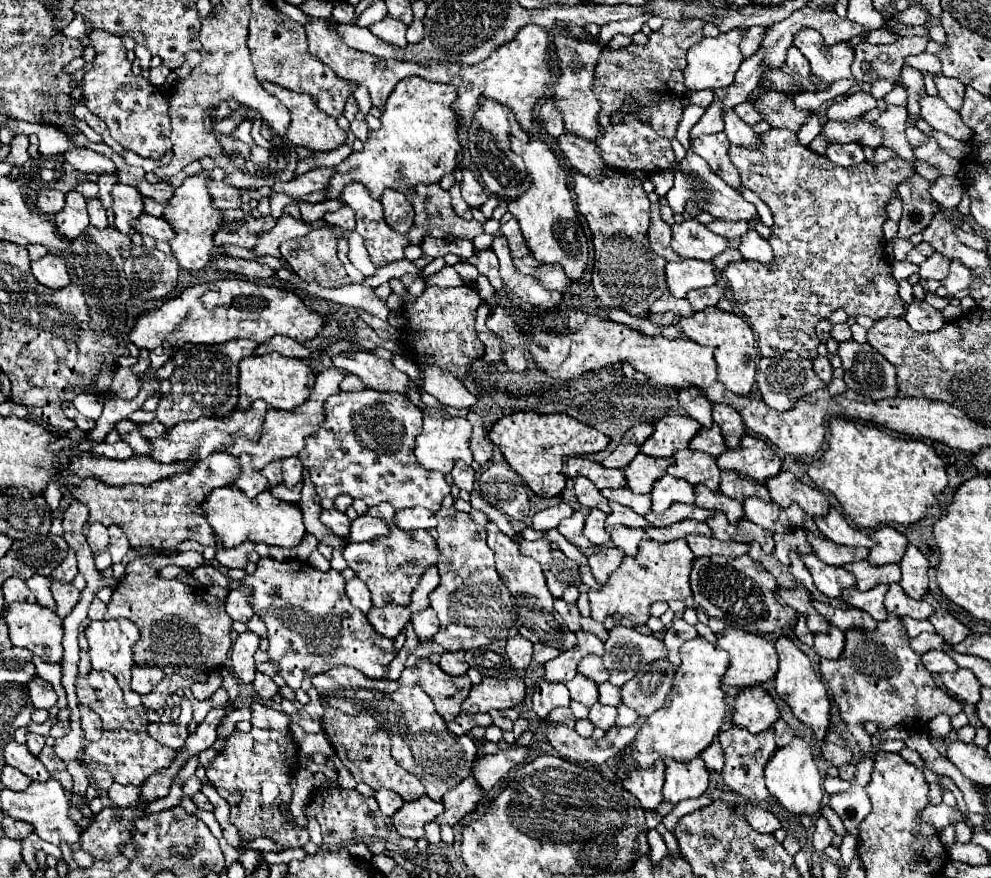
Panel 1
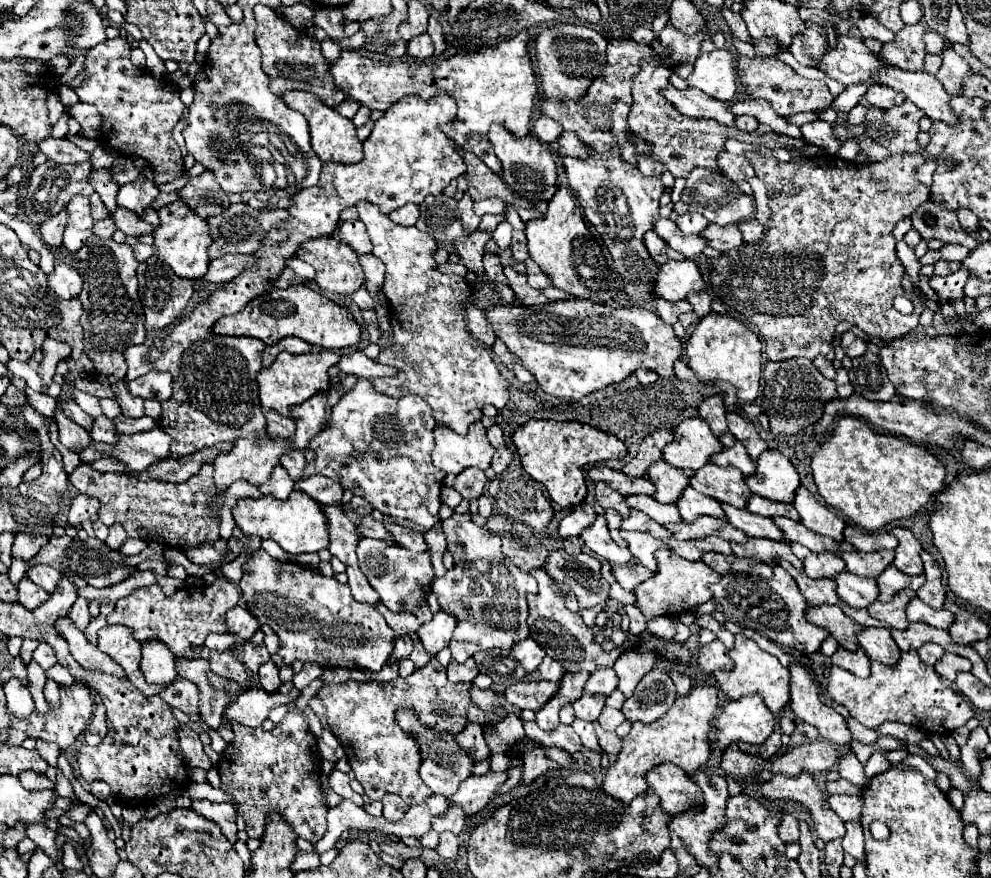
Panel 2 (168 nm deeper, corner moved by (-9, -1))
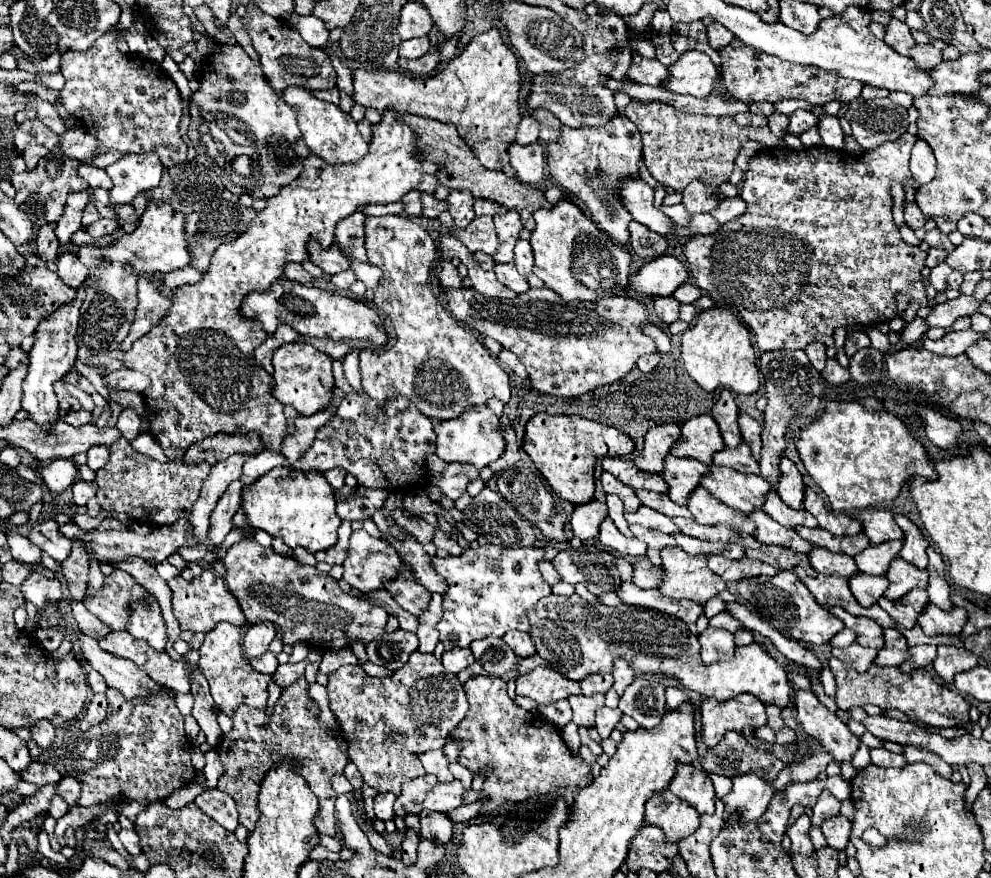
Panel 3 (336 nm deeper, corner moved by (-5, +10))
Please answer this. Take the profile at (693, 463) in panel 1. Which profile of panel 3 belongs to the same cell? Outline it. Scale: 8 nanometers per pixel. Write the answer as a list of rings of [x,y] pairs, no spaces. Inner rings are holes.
[[[712,464],[710,470],[700,478],[700,486],[740,512],[758,510],[764,494],[770,490],[770,484],[762,476],[742,474],[716,464]]]

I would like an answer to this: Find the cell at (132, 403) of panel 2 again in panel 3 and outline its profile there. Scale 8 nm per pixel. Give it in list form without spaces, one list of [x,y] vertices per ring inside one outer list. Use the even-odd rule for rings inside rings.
[[[124,408],[118,416],[116,428],[120,428],[120,432],[124,434],[126,440],[134,440],[140,434],[140,416],[134,408]]]

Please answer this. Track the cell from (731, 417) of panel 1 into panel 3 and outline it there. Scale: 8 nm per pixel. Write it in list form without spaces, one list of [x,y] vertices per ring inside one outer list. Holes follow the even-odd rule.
[[[740,414],[738,416],[738,426],[740,426],[740,434],[742,434],[742,440],[750,446],[754,458],[758,460],[760,458],[760,448],[762,448],[762,442],[760,442],[760,434],[762,434],[762,426],[748,414]]]

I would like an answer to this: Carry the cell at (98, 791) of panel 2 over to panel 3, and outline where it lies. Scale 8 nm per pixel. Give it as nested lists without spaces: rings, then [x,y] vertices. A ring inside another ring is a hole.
[[[64,776],[62,782],[58,784],[58,794],[70,804],[76,806],[78,796],[80,796],[80,780],[72,778],[72,776]]]

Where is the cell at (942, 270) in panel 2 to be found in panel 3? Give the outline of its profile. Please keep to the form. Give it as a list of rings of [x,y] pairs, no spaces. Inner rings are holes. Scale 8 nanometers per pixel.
[[[934,228],[934,230],[930,230],[928,234],[926,234],[926,238],[924,238],[932,248],[942,248],[942,250],[946,250],[948,254],[954,250],[954,246],[952,246],[952,242],[948,240],[948,236],[946,234],[942,234],[938,228]]]

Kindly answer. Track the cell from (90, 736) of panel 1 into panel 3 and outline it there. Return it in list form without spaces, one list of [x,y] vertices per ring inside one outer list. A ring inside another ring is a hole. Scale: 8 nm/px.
[[[94,694],[92,700],[90,700],[90,704],[88,704],[88,708],[86,708],[84,720],[86,720],[90,726],[100,724],[100,722],[106,718],[106,706],[108,706],[106,696],[104,696],[104,694]]]

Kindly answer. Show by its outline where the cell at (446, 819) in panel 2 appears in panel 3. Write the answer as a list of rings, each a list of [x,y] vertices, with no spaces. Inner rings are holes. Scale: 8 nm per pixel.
[[[422,810],[420,818],[420,834],[422,838],[438,838],[440,842],[448,842],[452,836],[452,820],[444,812],[430,812]]]

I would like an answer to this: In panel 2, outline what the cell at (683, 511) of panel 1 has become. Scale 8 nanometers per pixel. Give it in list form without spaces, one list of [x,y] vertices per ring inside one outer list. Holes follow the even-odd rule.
[[[698,517],[694,523],[668,523],[666,529],[676,537],[676,539],[700,539],[700,537],[722,537],[732,543],[746,543],[746,535],[740,533],[732,523],[714,519],[714,517]]]

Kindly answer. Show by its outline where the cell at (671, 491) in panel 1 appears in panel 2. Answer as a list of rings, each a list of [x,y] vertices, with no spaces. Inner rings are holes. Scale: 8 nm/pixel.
[[[688,487],[684,489],[682,497],[678,499],[676,507],[680,509],[680,515],[686,523],[690,521],[696,521],[696,517],[700,515],[708,515],[708,517],[716,517],[716,519],[722,519],[722,521],[728,521],[726,519],[726,513],[722,511],[722,505],[712,499],[712,497],[706,497],[702,493],[698,493],[696,489]]]

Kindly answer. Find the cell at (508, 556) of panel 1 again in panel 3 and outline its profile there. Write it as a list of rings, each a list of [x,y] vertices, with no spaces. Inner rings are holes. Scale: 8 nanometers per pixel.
[[[550,594],[528,610],[530,636],[536,644],[538,654],[548,660],[548,664],[570,680],[582,680],[594,672],[610,672],[614,658],[628,658],[636,674],[668,674],[706,698],[728,700],[738,694],[752,694],[764,704],[776,704],[786,708],[790,702],[790,684],[786,672],[764,652],[756,642],[748,646],[738,646],[734,658],[728,662],[718,662],[706,666],[700,660],[700,644],[688,626],[668,614],[658,610],[620,604],[608,608],[604,604],[588,604],[584,600],[570,600],[568,596]]]

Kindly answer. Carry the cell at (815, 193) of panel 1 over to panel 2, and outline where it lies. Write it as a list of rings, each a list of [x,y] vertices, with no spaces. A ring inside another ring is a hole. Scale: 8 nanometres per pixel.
[[[746,153],[746,157],[750,159],[756,177],[766,185],[768,191],[768,207],[770,207],[770,225],[766,227],[766,239],[756,243],[756,245],[740,245],[740,249],[732,249],[728,253],[722,253],[718,259],[710,259],[710,285],[714,291],[714,297],[718,297],[726,307],[728,307],[728,315],[736,317],[738,321],[742,321],[744,325],[748,325],[762,341],[764,341],[764,351],[768,355],[768,359],[772,361],[784,361],[784,359],[792,359],[792,357],[806,357],[806,359],[814,359],[818,355],[824,355],[826,359],[834,361],[834,337],[836,337],[836,325],[840,321],[850,321],[852,325],[860,327],[866,335],[882,339],[882,341],[890,341],[890,339],[898,339],[904,337],[906,333],[914,333],[918,327],[918,317],[920,313],[926,309],[926,301],[920,293],[920,289],[912,289],[906,291],[902,287],[902,275],[904,275],[904,265],[900,263],[898,255],[896,255],[896,239],[892,235],[894,225],[912,215],[922,203],[926,203],[930,199],[930,189],[926,185],[922,185],[920,181],[916,181],[916,169],[924,163],[924,157],[920,157],[920,153],[904,153],[904,155],[890,155],[884,161],[872,163],[872,165],[858,165],[854,161],[844,161],[840,157],[834,155],[822,155],[822,157],[808,157],[802,161],[790,161],[790,163],[780,163],[776,159],[768,159],[756,153]],[[896,295],[906,295],[912,299],[914,303],[914,313],[912,315],[902,315],[892,307],[892,299]]]

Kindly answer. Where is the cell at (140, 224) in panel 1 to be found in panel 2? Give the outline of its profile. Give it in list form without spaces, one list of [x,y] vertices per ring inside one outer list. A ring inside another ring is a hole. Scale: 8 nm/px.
[[[116,209],[110,213],[110,217],[114,219],[114,225],[124,233],[124,235],[142,235],[142,233],[152,233],[154,227],[144,223],[140,217],[136,217],[132,211],[128,209]]]

